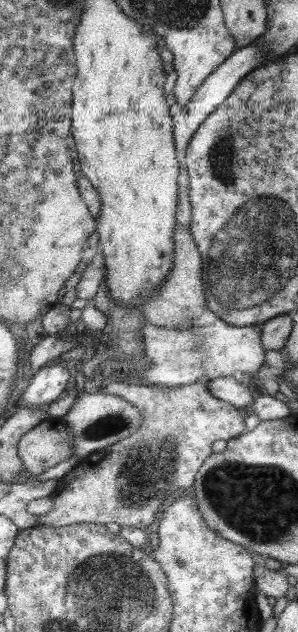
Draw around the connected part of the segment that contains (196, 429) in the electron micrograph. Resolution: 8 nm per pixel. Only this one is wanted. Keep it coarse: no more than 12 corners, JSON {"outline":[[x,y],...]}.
{"outline":[[207,376],[112,382],[141,413],[79,459],[34,526],[145,527],[243,432]]}

